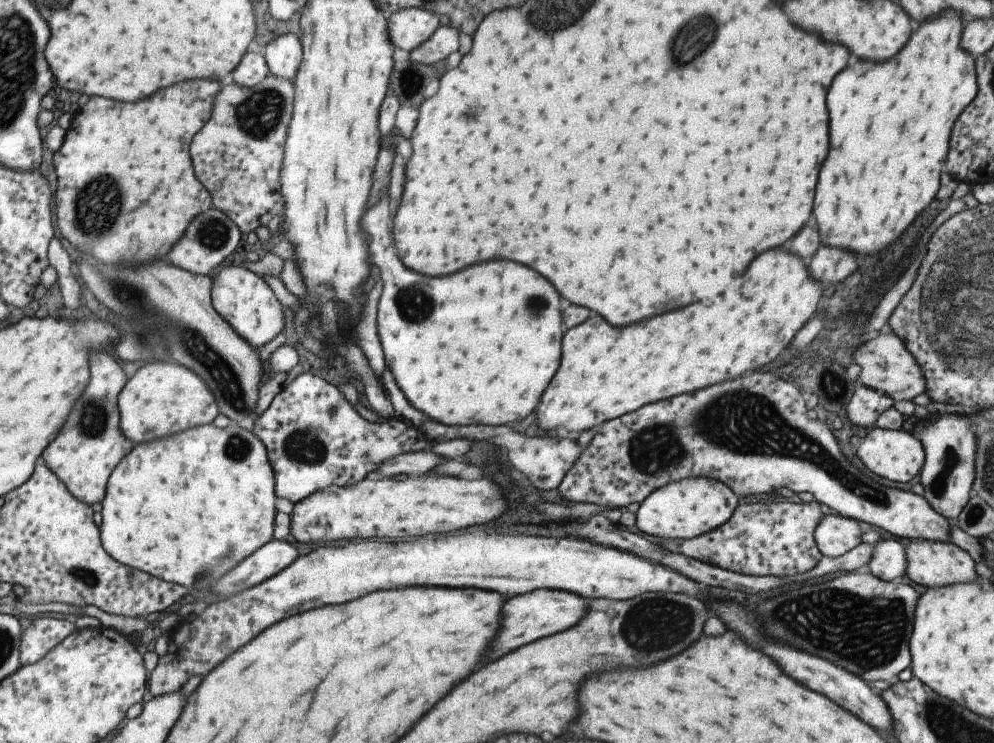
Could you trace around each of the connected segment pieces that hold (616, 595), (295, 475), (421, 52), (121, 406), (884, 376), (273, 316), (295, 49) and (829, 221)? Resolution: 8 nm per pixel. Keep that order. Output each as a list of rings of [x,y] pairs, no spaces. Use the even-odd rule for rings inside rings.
[[[461,532],[461,534],[429,534],[413,540],[403,542],[383,542],[383,540],[359,540],[347,542],[345,546],[318,547],[305,556],[298,556],[289,566],[271,578],[219,600],[207,604],[199,614],[191,615],[179,621],[174,630],[168,634],[169,646],[166,653],[158,656],[155,668],[148,672],[147,686],[153,698],[173,694],[177,686],[191,674],[207,674],[211,666],[217,666],[227,654],[233,654],[251,638],[255,638],[261,630],[269,628],[271,624],[285,620],[289,616],[329,606],[329,604],[345,604],[353,598],[365,596],[375,590],[393,590],[405,586],[445,586],[445,588],[481,588],[491,590],[497,594],[513,596],[525,594],[535,588],[545,590],[565,590],[585,598],[613,598],[613,600],[627,600],[641,593],[671,592],[671,594],[685,594],[698,597],[699,584],[677,571],[659,566],[656,562],[649,562],[637,555],[629,554],[626,550],[615,550],[609,546],[595,544],[583,538],[545,538],[545,536],[521,536],[521,534],[499,534],[499,532]]]
[[[305,372],[299,374],[299,376],[296,378],[293,378],[289,384],[281,386],[279,392],[275,394],[268,407],[258,417],[253,418],[250,431],[263,443],[263,446],[265,447],[269,466],[271,466],[271,470],[273,470],[275,496],[285,498],[293,504],[297,504],[298,502],[301,502],[301,500],[305,500],[307,496],[315,494],[315,492],[318,490],[323,490],[323,488],[326,486],[347,486],[347,484],[361,482],[363,478],[370,475],[373,476],[377,468],[381,466],[381,462],[385,462],[385,460],[389,460],[389,458],[395,458],[396,456],[405,453],[417,452],[417,450],[429,450],[429,452],[435,452],[435,454],[437,454],[437,456],[441,456],[441,458],[462,458],[462,455],[465,454],[473,443],[476,442],[475,440],[465,438],[455,438],[443,442],[433,442],[431,440],[427,440],[422,435],[419,428],[411,426],[411,424],[408,424],[405,422],[405,420],[401,420],[401,418],[390,417],[381,421],[383,422],[379,424],[377,422],[368,422],[367,420],[364,420],[357,412],[355,412],[354,408],[351,407],[345,397],[339,393],[336,386],[325,382],[325,380],[318,378],[317,376],[313,376],[313,374],[309,374],[309,372]]]
[[[441,26],[420,44],[417,48],[409,51],[407,60],[423,66],[433,66],[433,64],[444,60],[459,48],[459,32],[451,26]]]
[[[153,362],[140,366],[125,381],[117,397],[118,426],[133,445],[151,442],[193,426],[211,424],[218,414],[217,404],[205,382],[186,366]]]
[[[893,333],[877,334],[873,339],[861,342],[853,352],[853,364],[859,366],[860,372],[855,384],[871,388],[891,400],[910,400],[925,393],[925,378],[915,362],[915,358],[905,350],[903,342]]]
[[[224,266],[211,279],[211,306],[249,346],[259,349],[283,330],[285,320],[279,301],[263,281],[244,267]]]
[[[289,32],[283,33],[274,36],[273,40],[269,39],[269,42],[264,42],[263,45],[268,72],[277,78],[293,80],[301,62],[301,46],[297,36]]]
[[[941,14],[939,18],[931,18],[927,22],[923,22],[919,26],[917,32],[911,34],[911,38],[907,40],[907,44],[899,50],[897,56],[893,56],[891,60],[883,62],[883,64],[871,64],[871,62],[863,62],[851,56],[849,64],[845,66],[843,72],[839,72],[827,92],[827,114],[829,114],[829,154],[821,166],[819,172],[819,180],[817,180],[817,188],[815,188],[815,198],[813,198],[813,218],[817,224],[817,234],[823,246],[831,246],[831,248],[839,248],[839,250],[849,250],[853,254],[877,254],[881,250],[885,250],[887,246],[891,246],[901,232],[905,232],[905,228],[931,204],[931,200],[935,198],[937,190],[939,190],[939,176],[941,176],[941,164],[945,160],[947,154],[947,140],[949,140],[949,130],[951,124],[955,122],[955,118],[959,116],[959,112],[965,108],[975,98],[977,94],[977,85],[975,82],[975,60],[973,56],[961,52],[961,48],[957,50],[957,40],[959,40],[959,32],[961,32],[961,20],[957,18],[957,14]]]

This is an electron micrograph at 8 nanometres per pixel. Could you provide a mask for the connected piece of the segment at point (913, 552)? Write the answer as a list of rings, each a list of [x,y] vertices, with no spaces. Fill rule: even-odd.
[[[911,540],[905,549],[905,571],[907,578],[925,588],[947,586],[951,584],[967,584],[976,578],[974,562],[964,550],[955,544],[946,542],[927,542],[927,540]]]

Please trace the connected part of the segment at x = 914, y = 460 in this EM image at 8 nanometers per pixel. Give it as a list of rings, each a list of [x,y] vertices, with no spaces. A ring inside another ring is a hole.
[[[875,426],[858,442],[856,455],[865,468],[891,482],[909,482],[919,474],[924,461],[923,447],[917,437],[903,430],[880,429]]]

